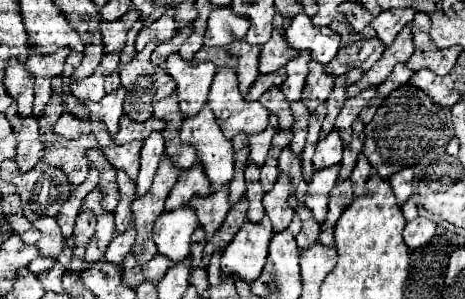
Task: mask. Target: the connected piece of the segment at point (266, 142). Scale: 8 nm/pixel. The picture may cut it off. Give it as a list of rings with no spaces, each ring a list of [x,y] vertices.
[[[272,113],[268,127],[250,137],[250,161],[252,163],[262,165],[266,161],[266,155],[270,151],[270,141],[272,141],[272,135],[276,129],[278,129],[278,117]]]

